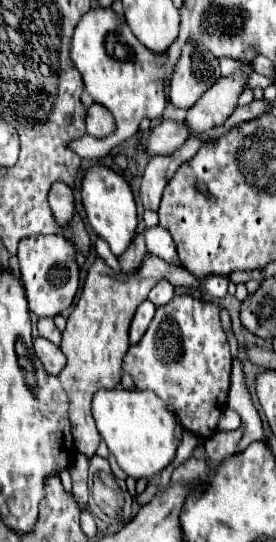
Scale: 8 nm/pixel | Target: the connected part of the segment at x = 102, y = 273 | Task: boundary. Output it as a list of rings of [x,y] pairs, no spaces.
[[[146,253],[140,269],[132,273],[114,273],[102,257],[96,257],[92,263],[82,295],[78,303],[74,305],[68,325],[62,333],[62,353],[66,355],[66,365],[58,373],[58,379],[62,383],[62,389],[68,395],[70,401],[70,425],[74,435],[74,447],[76,451],[84,453],[86,457],[92,457],[100,443],[100,433],[94,425],[90,405],[92,397],[98,389],[114,389],[120,383],[122,377],[122,359],[128,349],[128,327],[136,313],[136,307],[148,297],[150,289],[154,287],[154,281],[168,279],[174,287],[196,287],[198,281],[194,275],[186,273],[184,269],[178,269],[176,265],[170,265],[162,261],[160,257]]]

